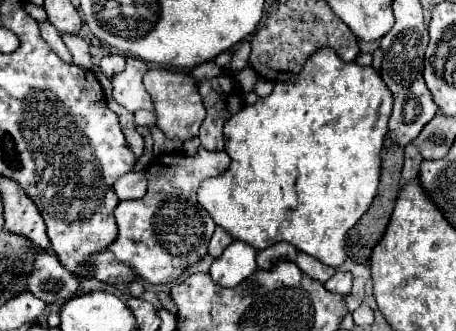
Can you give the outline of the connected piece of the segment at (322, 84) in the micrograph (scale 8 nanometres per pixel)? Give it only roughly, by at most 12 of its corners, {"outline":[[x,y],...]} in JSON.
{"outline":[[322,47],[224,123],[198,201],[338,267],[392,93]]}

